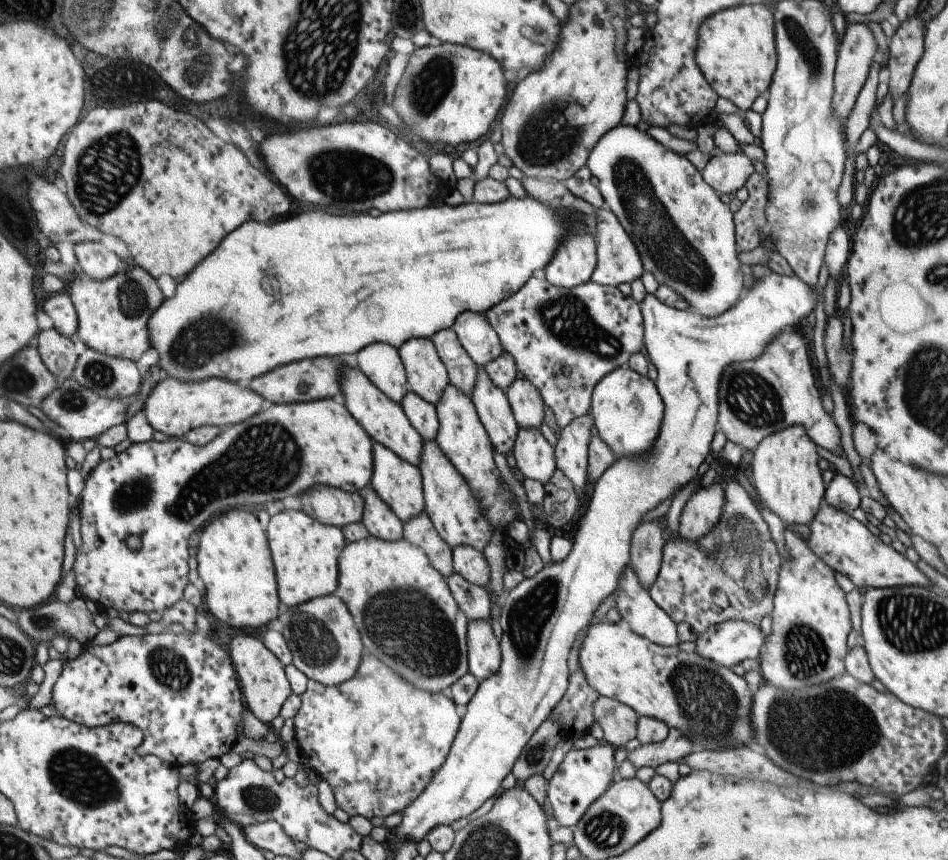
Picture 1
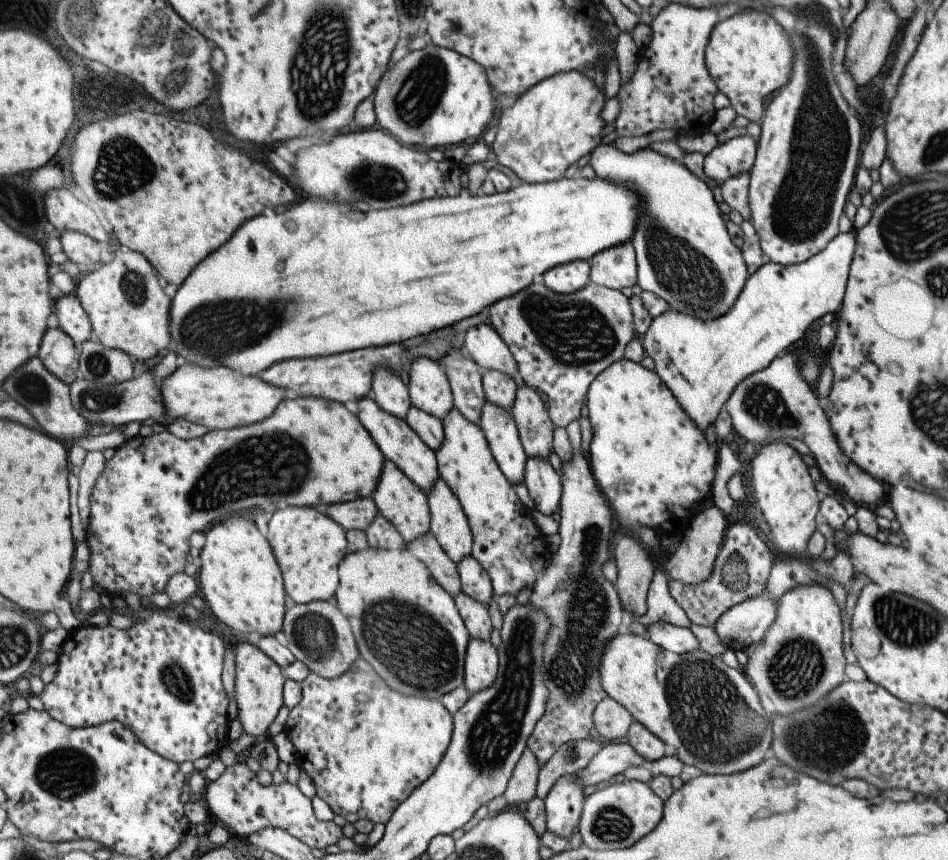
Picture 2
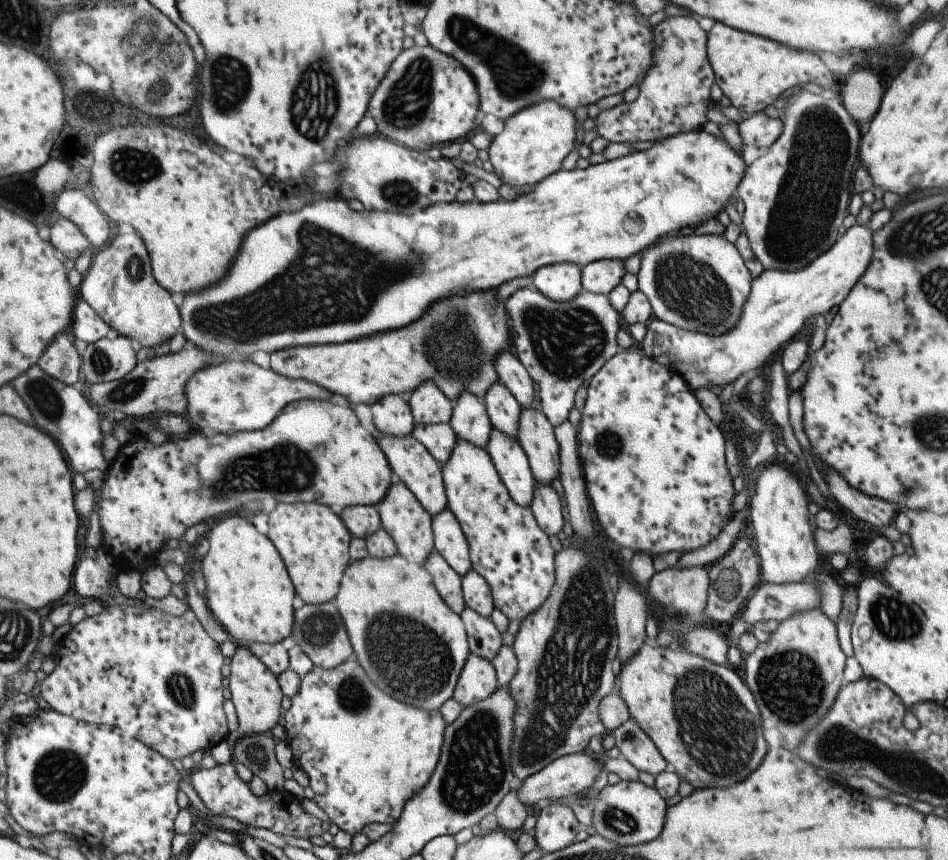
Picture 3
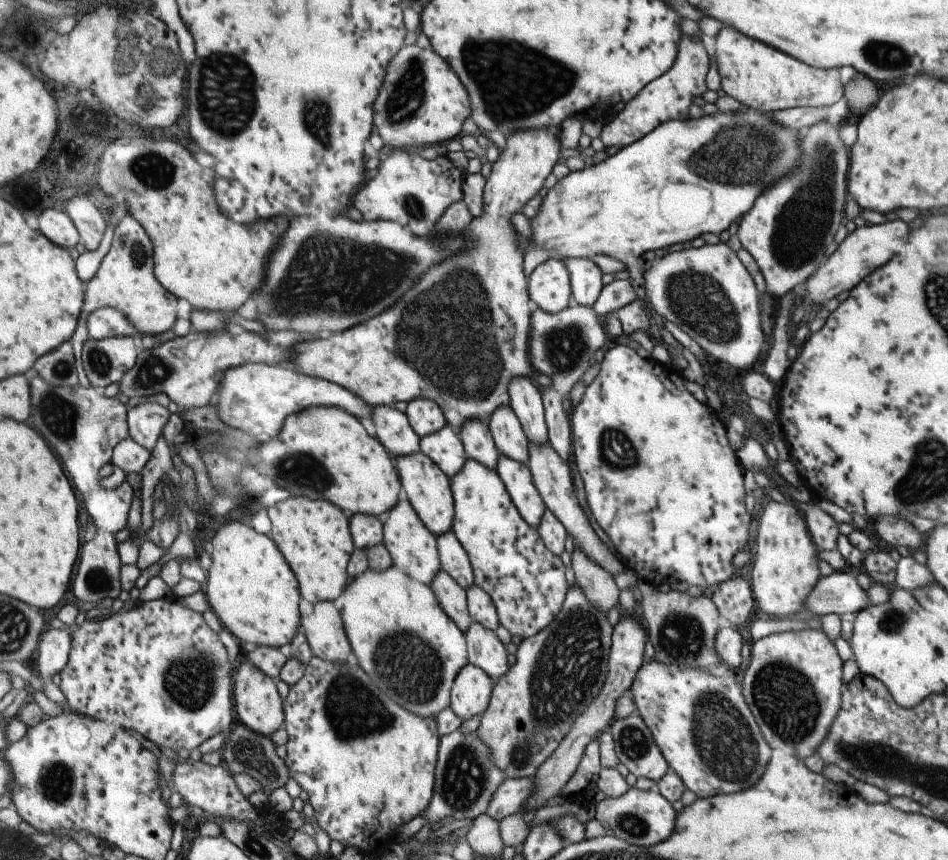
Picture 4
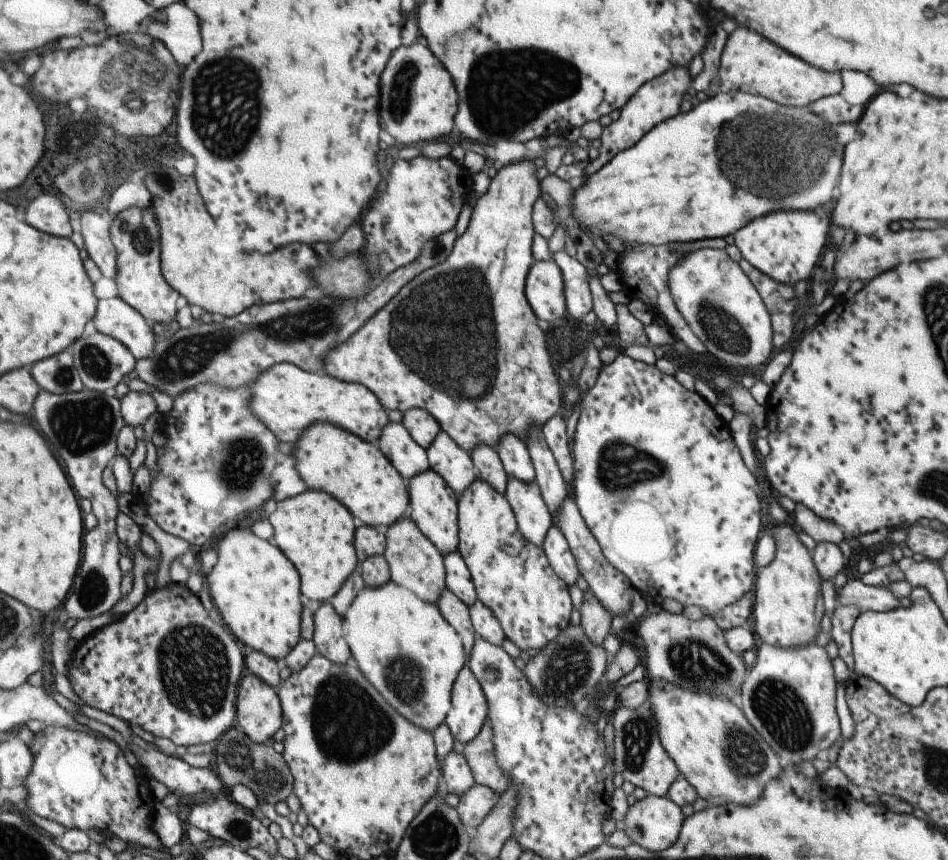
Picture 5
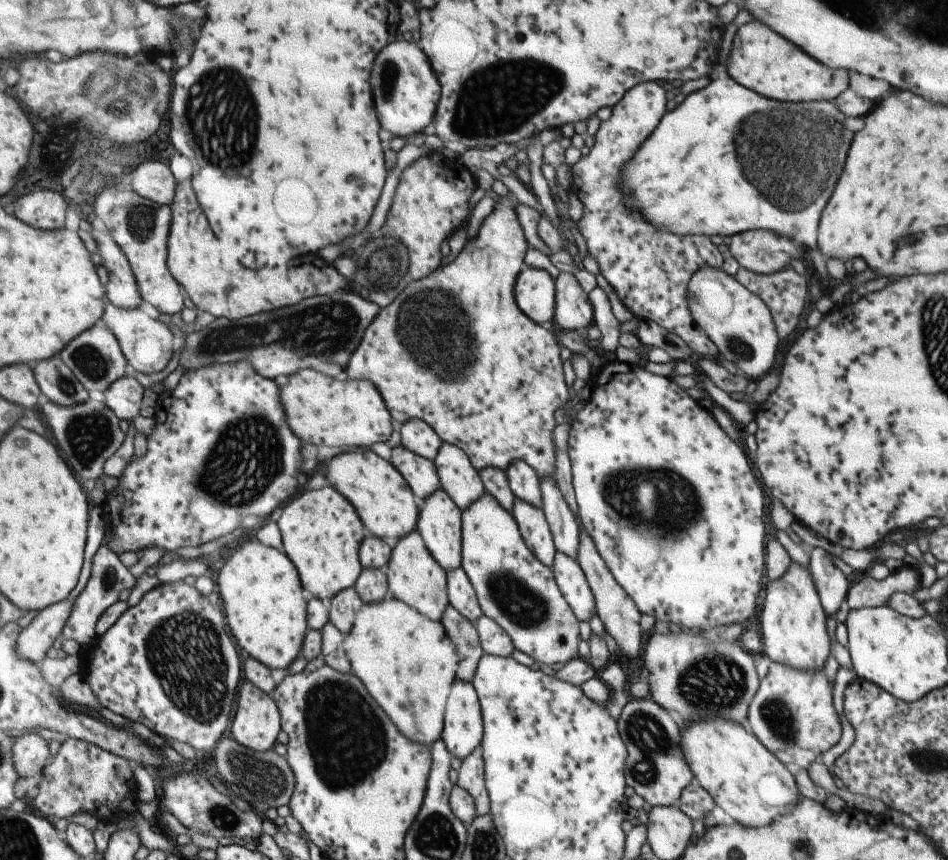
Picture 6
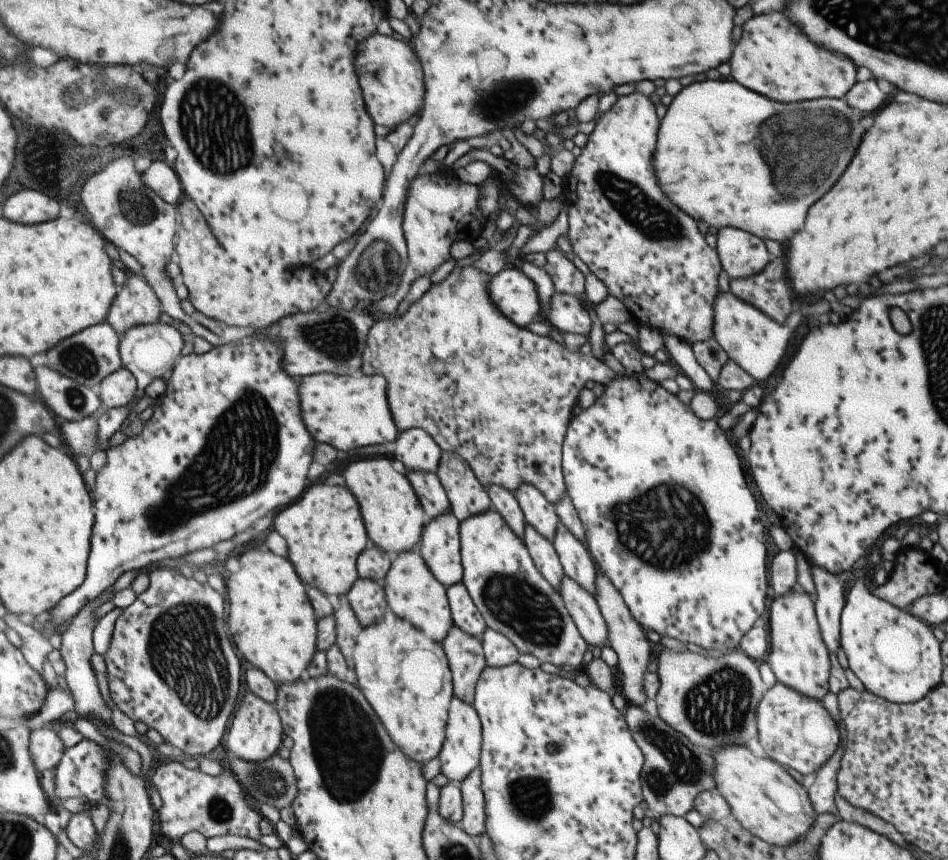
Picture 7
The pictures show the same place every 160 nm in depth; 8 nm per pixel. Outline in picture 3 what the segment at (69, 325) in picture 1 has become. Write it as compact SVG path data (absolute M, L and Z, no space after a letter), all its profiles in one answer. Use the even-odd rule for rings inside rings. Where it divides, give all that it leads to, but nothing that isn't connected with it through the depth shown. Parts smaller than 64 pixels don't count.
M80 297L77 298L71 331L74 337L88 345L102 338L113 338L118 334L85 299Z

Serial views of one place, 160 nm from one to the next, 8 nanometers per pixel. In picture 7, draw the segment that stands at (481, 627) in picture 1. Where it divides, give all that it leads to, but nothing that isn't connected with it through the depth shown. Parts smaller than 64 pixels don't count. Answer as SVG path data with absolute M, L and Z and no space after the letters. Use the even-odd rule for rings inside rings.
M454 695L451 698L445 722L445 738L439 750L439 772L449 783L458 784L471 772L478 768L480 758L481 730L478 716L472 704L465 704Z

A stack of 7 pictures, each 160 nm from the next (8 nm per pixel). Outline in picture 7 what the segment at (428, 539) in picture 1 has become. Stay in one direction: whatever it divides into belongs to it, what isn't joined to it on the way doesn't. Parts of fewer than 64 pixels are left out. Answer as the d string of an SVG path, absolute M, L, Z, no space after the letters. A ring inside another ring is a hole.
M453 625L440 644L451 672L452 694L472 704L477 680L486 666L480 640Z

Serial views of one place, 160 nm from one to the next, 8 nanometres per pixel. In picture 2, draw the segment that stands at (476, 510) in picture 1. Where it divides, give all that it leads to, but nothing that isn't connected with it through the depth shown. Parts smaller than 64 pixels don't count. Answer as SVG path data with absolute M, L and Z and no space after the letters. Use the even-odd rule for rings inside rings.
M442 478L426 492L428 510L431 512L429 532L440 543L454 563L470 554L472 532L457 497L448 489Z

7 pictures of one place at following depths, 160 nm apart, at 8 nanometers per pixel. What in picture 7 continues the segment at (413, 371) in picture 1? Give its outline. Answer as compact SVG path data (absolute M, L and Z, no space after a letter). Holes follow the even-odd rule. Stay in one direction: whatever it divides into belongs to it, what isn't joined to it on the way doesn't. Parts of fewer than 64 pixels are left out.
M413 428L399 433L392 459L404 472L436 474L442 453L427 432Z

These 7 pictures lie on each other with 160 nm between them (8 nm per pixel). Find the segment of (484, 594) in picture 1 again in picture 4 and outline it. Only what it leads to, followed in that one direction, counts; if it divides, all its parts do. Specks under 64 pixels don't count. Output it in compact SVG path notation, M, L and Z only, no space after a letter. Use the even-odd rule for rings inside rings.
M471 621L464 637L468 662L484 670L495 683L508 669L505 646L494 631L475 621Z

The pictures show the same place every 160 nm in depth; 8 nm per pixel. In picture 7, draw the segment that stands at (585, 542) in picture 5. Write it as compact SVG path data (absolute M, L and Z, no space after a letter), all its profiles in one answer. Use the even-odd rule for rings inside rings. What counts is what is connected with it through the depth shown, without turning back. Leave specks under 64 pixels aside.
M597 571L597 576L595 576L594 600L607 628L607 645L617 655L616 666L619 668L621 676L623 676L622 694L629 705L633 704L633 706L643 708L643 703L647 699L645 692L643 692L643 676L646 673L649 654L651 654L645 631L633 620L629 610L627 610L623 600L621 600L619 592L611 586L607 578L599 571Z

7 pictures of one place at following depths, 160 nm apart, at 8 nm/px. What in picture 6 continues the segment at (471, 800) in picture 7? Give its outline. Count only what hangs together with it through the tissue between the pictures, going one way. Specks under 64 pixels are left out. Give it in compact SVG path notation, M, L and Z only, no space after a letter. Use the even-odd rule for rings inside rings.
M480 744L461 759L454 784L473 797L476 816L489 812L490 800L484 785L484 762Z

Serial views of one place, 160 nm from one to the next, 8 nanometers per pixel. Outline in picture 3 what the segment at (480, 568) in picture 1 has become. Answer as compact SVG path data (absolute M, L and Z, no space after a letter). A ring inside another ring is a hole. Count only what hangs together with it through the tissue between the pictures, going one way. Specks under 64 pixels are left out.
M473 569L460 577L464 606L484 617L489 617L494 609L489 585Z

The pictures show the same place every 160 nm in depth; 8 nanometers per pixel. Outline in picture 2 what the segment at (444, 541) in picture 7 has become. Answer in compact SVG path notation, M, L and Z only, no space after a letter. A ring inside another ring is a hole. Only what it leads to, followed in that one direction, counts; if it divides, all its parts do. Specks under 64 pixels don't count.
M373 395L365 397L363 400L357 402L359 412L357 416L361 422L368 427L372 437L376 439L376 443L380 449L384 451L387 459L395 461L398 469L405 474L409 479L423 491L430 491L435 485L437 478L437 469L439 464L435 464L436 454L431 450L418 436L413 432L412 428L397 415L386 411L373 397Z

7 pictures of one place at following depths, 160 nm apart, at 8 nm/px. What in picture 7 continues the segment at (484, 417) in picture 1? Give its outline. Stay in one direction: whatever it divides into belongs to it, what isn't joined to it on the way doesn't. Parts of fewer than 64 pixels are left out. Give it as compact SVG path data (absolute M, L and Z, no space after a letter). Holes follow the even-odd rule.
M526 524L525 530L523 530L522 542L533 565L537 568L537 572L547 580L547 584L555 592L559 592L564 574L553 551L552 544L549 544L543 536L539 536L529 524Z

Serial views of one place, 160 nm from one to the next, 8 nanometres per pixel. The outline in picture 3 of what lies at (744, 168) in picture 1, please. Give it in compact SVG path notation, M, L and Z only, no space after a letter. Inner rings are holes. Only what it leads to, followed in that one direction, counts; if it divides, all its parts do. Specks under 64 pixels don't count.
M779 110L778 118L775 119L764 116L762 112L755 113L737 124L742 146L765 150L770 144L773 144L782 127L780 121L782 112L783 110Z

